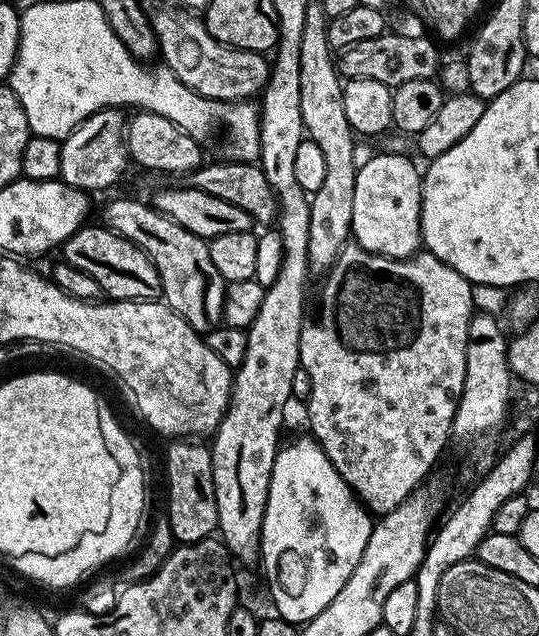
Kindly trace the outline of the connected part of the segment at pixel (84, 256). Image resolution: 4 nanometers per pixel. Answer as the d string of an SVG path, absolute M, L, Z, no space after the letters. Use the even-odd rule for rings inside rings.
M86 226L71 234L59 249L60 255L65 255L62 256L64 263L75 266L75 270L83 270L83 274L91 274L106 297L114 300L157 300L161 296L161 279L149 255L112 228L100 227Z

